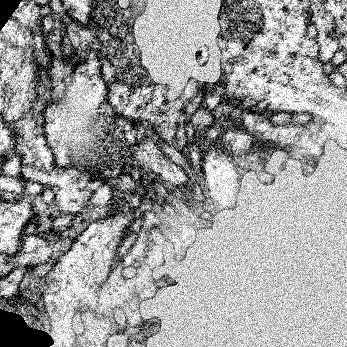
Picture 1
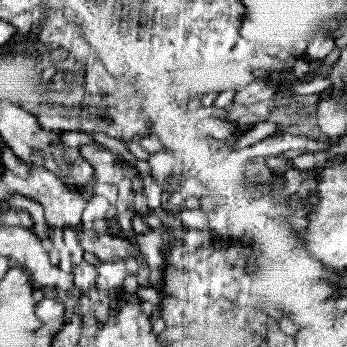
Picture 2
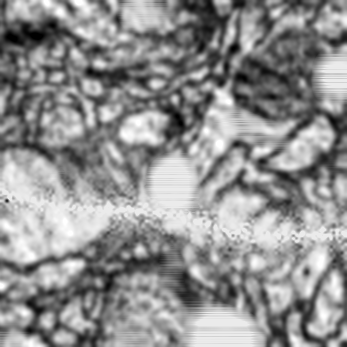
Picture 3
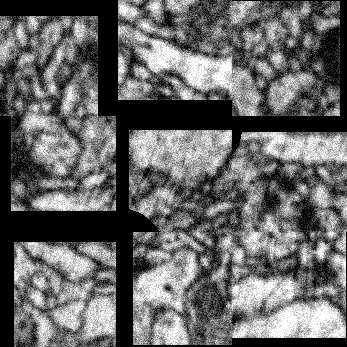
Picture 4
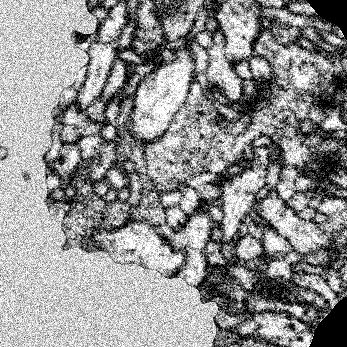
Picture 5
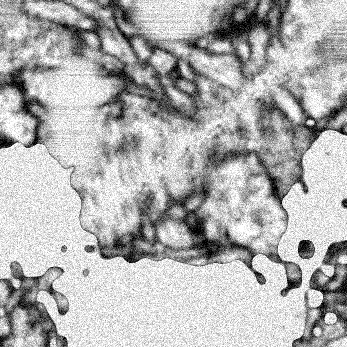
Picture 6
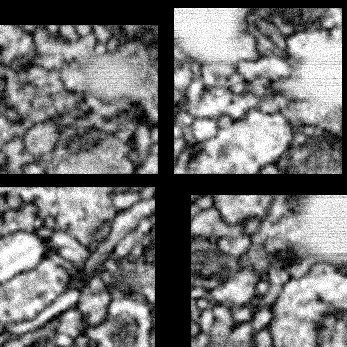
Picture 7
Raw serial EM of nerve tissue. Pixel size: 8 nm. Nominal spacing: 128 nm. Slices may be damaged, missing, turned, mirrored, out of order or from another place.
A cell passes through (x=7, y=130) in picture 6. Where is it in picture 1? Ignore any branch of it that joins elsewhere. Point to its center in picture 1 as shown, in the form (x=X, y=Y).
(x=100, y=144)

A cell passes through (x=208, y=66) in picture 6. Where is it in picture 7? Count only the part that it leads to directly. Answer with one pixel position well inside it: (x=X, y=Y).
(x=237, y=290)

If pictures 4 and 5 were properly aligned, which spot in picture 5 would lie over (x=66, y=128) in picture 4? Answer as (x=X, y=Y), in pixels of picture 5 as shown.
(x=311, y=42)

